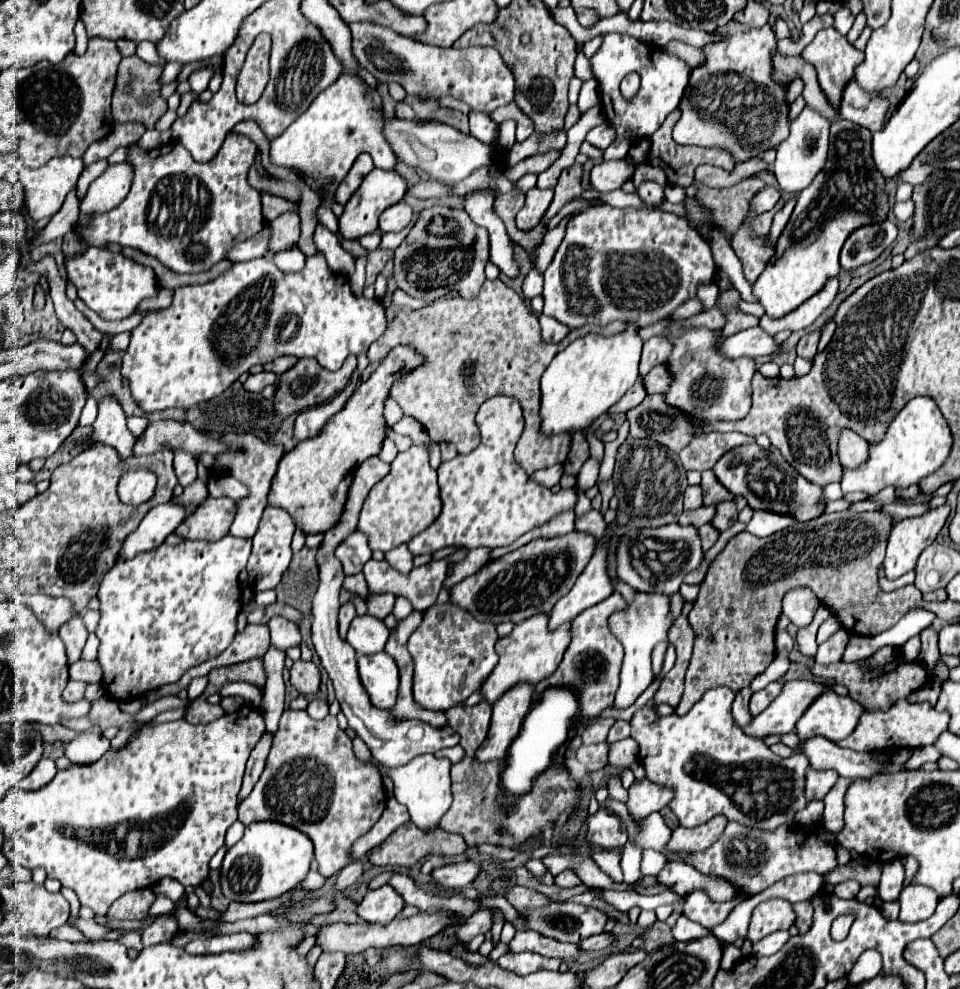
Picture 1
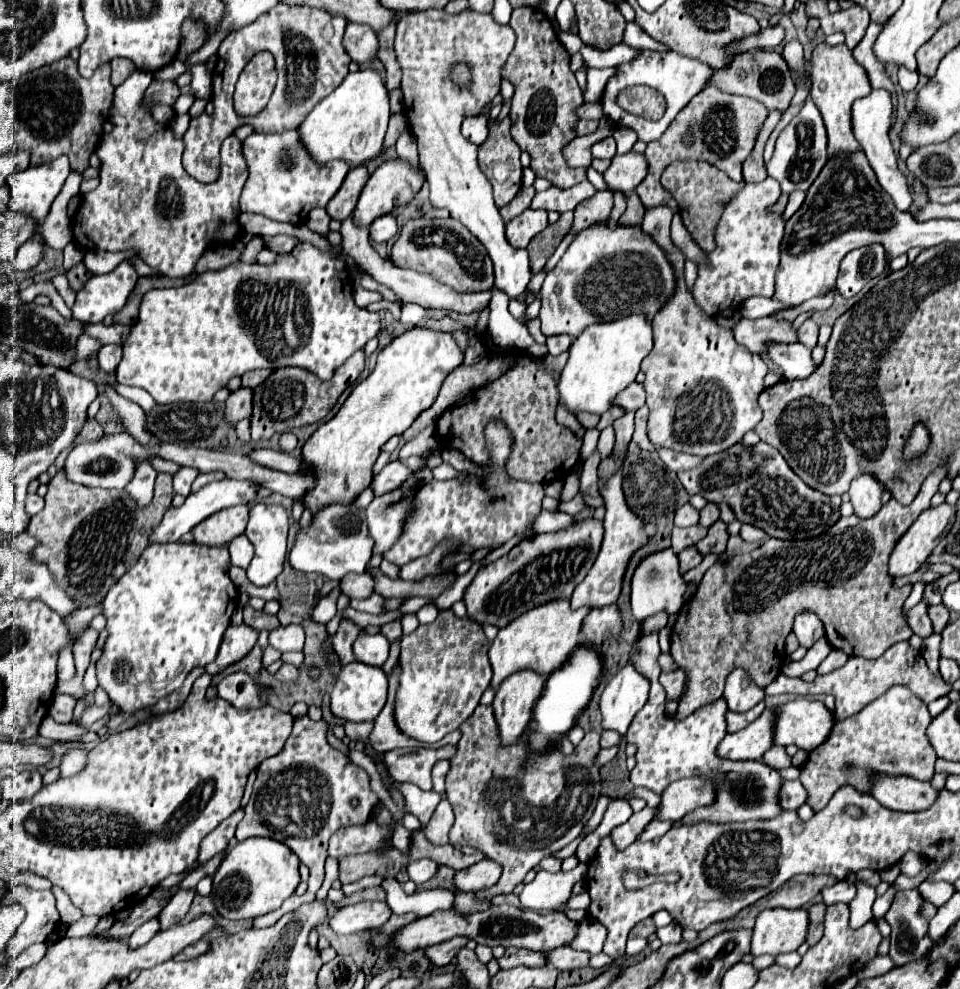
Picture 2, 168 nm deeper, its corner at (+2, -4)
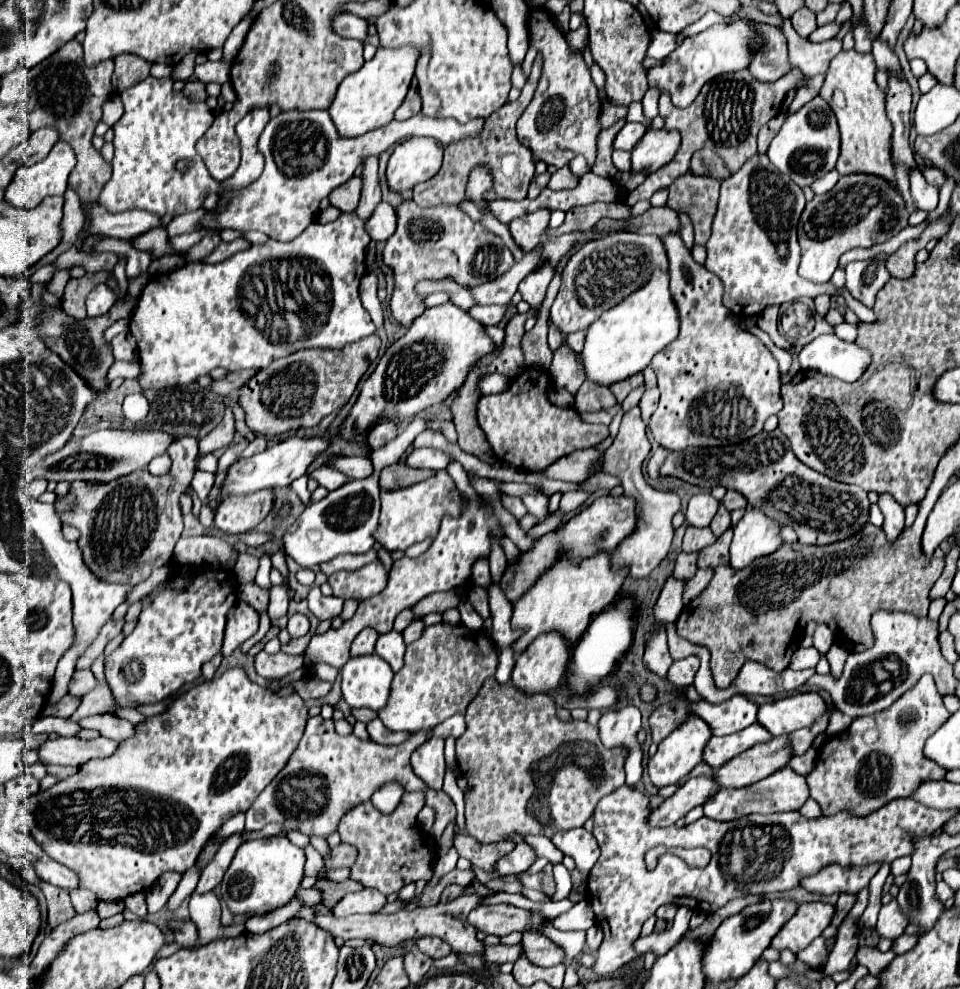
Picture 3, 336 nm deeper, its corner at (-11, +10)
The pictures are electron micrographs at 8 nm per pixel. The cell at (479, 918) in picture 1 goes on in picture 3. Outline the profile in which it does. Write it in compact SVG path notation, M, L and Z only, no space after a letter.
M434 936L418 938L418 940L416 940L416 946L418 946L424 954L428 954L430 958L442 958L442 956L448 956L448 954L452 952L450 946L448 946L444 940L434 938Z

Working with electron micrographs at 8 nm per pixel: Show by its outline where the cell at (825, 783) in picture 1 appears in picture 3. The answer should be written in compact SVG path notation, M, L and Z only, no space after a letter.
M786 766L786 770L778 770L776 774L764 778L756 784L750 784L744 788L722 788L720 794L716 794L716 798L712 798L712 802L706 802L704 814L706 814L706 818L718 820L718 822L730 822L730 820L736 820L736 816L742 818L742 816L756 814L756 812L758 814L770 814L770 812L798 810L798 808L802 808L802 804L808 798L810 798L810 794L808 794L806 778L792 772Z

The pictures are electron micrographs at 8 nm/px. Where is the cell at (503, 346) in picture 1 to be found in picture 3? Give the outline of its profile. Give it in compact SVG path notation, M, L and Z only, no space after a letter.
M528 368L506 392L480 398L478 424L498 460L526 472L542 472L562 456L568 456L578 448L594 448L608 438L608 426L586 424L574 408L556 408L550 404L546 396L548 384L548 372Z

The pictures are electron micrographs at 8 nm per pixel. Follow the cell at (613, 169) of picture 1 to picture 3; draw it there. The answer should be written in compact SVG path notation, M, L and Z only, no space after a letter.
M648 130L640 144L632 150L632 172L648 170L656 172L666 166L680 148L680 132L678 130Z

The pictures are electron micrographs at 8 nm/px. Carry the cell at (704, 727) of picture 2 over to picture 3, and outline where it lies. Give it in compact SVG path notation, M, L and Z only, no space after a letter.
M692 714L688 718L688 722L678 726L670 736L666 736L658 744L658 752L648 760L648 776L650 776L652 784L656 788L664 788L664 786L676 784L681 778L688 775L696 764L700 764L700 752L704 750L710 736L712 734L710 734L708 726L704 724L704 720L700 720L700 716L696 716L696 714Z

